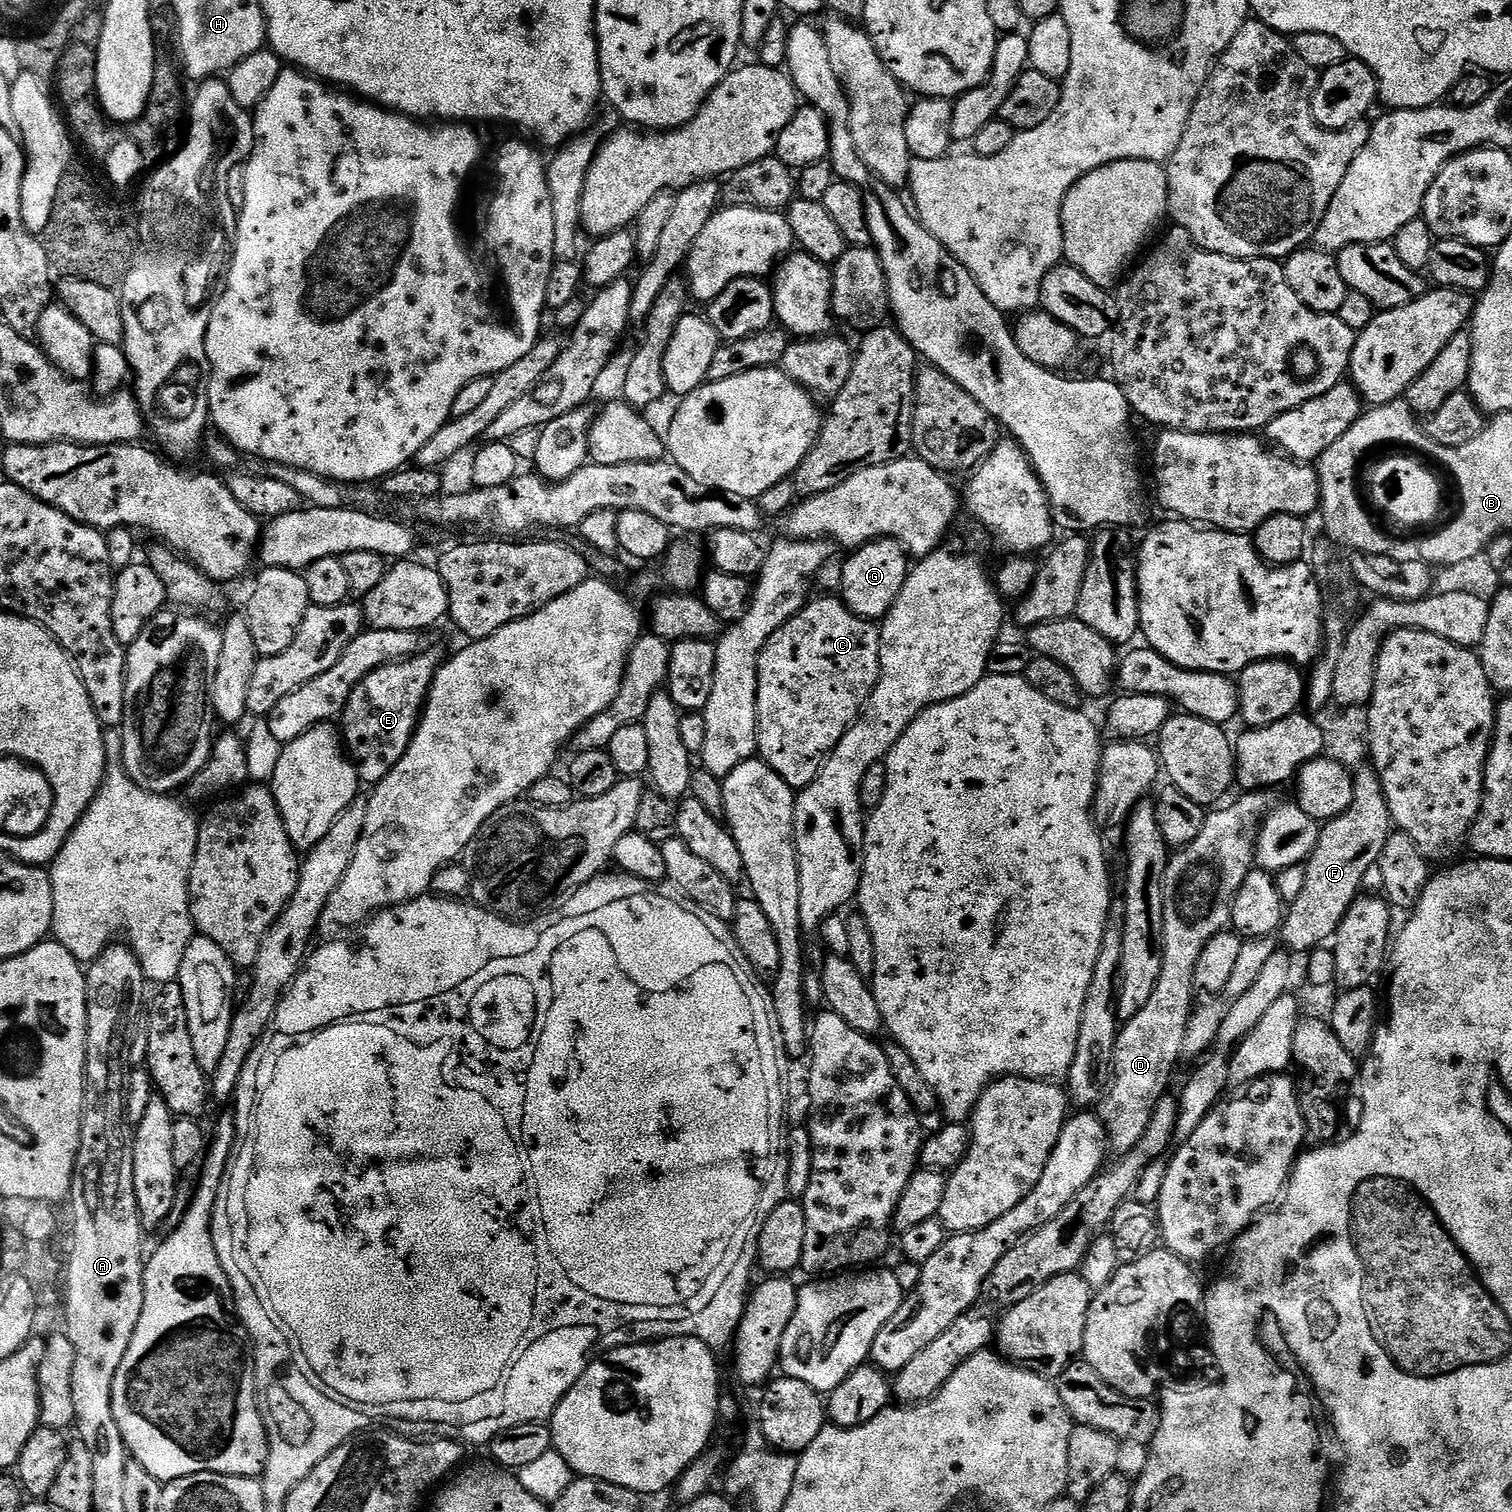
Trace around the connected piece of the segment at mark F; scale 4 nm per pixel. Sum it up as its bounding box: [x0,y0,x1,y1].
[1278,766,1394,953]

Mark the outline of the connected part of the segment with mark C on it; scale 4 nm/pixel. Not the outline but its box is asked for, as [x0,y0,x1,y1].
[758,596,880,790]

